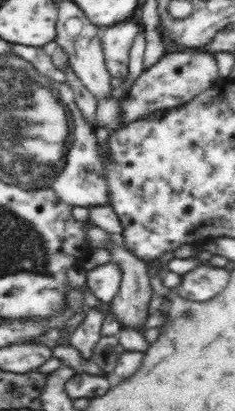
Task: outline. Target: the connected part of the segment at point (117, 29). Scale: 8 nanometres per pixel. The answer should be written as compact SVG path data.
M136 19L121 21L102 29L102 52L111 77L125 79L129 74L130 49L140 32L143 32L143 27Z

